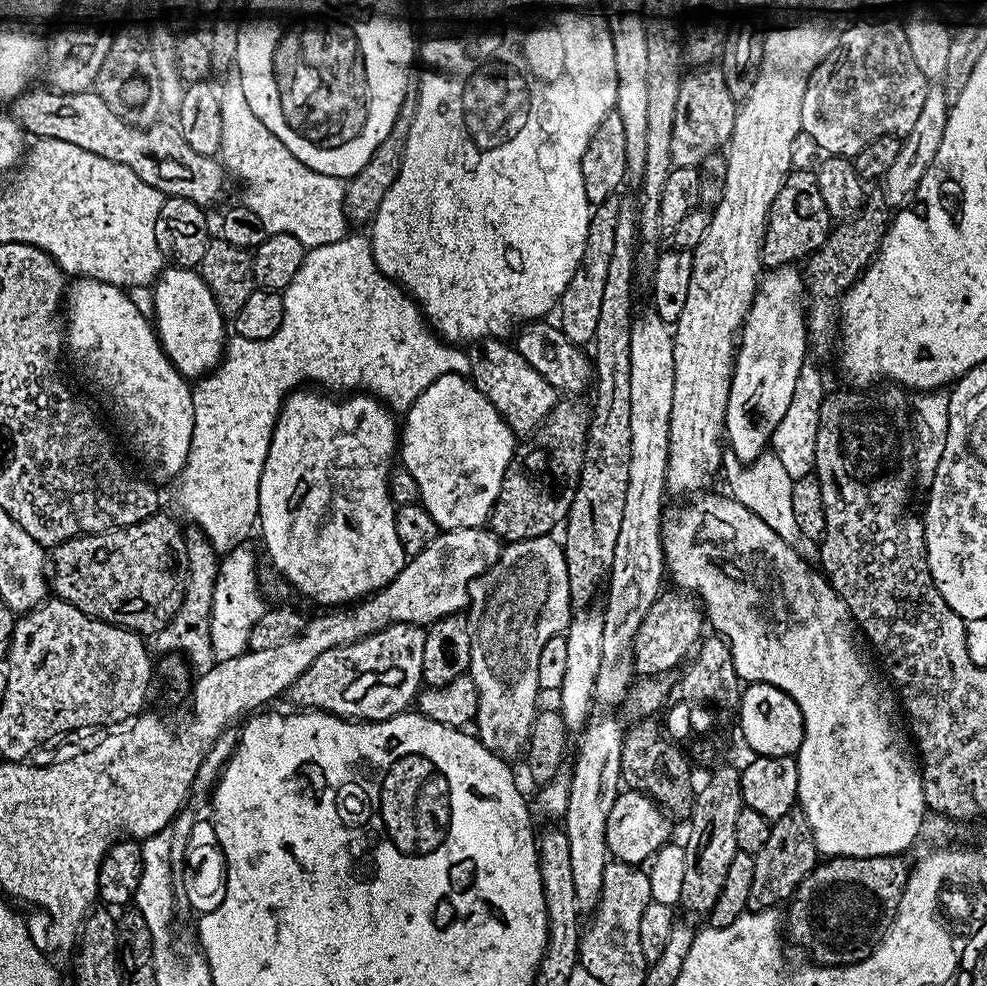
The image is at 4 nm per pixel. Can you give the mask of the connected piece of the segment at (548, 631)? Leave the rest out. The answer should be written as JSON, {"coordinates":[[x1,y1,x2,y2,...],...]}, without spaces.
{"coordinates":[[552,534,505,543,496,563,491,564,488,571,472,585,466,615,472,628,472,657,468,672,480,695,480,709,474,728,477,728,478,739,491,752,501,758,513,758,525,751,538,711,536,695,542,692,538,682,538,657,542,654,542,646,546,646,550,638,561,635,574,616,563,543]]}

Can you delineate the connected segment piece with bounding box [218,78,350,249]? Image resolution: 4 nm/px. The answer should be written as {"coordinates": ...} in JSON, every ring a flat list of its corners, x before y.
{"coordinates":[[232,78,227,85,223,85,220,93,222,98,222,146,218,153,225,169,232,172,244,183,242,203,258,218,262,218,262,226,266,226,269,234,294,234,298,242,302,242,305,249,318,246,330,246,330,242,343,240,350,232,350,221,344,209,345,181,339,176,322,174,318,170,310,170,266,126,262,126,262,118,250,110,250,102,246,102,246,93,242,90,239,79]]}

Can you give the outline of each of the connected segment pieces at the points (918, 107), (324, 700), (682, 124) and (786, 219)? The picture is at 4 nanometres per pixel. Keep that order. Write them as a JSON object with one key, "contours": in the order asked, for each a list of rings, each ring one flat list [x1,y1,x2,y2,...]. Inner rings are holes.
{"contours":[[[884,20,881,24,849,23,831,57,817,66,814,74,810,74,806,95,802,98,803,135,809,136,821,148,821,153,856,157,868,144,883,135,903,138,910,134,922,110,922,102,926,102,929,87,930,81,924,77,922,70,918,70,918,62,914,62,903,23,895,24,892,20]],[[391,624,378,634,370,634,358,642,326,650,310,662,307,670,302,670,298,678,287,690,287,699,292,699,297,709,330,712,334,716,347,718,353,722,375,722,388,720,405,711,408,704,417,699,424,679,424,651,426,650,425,629,419,624]],[[696,66,680,81,678,107,674,110,674,134,670,138,672,163,677,168,698,168,707,156,719,153,732,138,738,101,726,90,719,66]],[[815,171,789,172,782,190,778,190,778,198,774,198,768,211,768,224,764,228,763,267,771,270,803,261,822,247,829,231,830,217,826,202,822,202,822,190,818,190]]]}

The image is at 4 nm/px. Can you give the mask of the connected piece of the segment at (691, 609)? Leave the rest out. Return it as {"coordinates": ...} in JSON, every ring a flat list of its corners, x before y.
{"coordinates":[[683,590,671,591,661,591,654,606,646,610,642,626,638,626,638,634,632,644,632,666,637,677,660,678,665,675,663,672,674,671,680,663,683,665,689,659,690,653,702,639,706,616,696,597]]}

